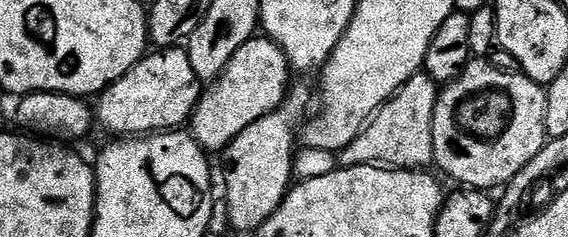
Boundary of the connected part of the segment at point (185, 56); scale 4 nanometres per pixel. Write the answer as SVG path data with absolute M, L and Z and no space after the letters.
M157 48L146 53L118 82L113 82L101 91L96 99L95 118L113 136L148 136L158 132L173 132L192 119L193 109L202 93L203 83L195 76L195 68L191 68L188 49Z

